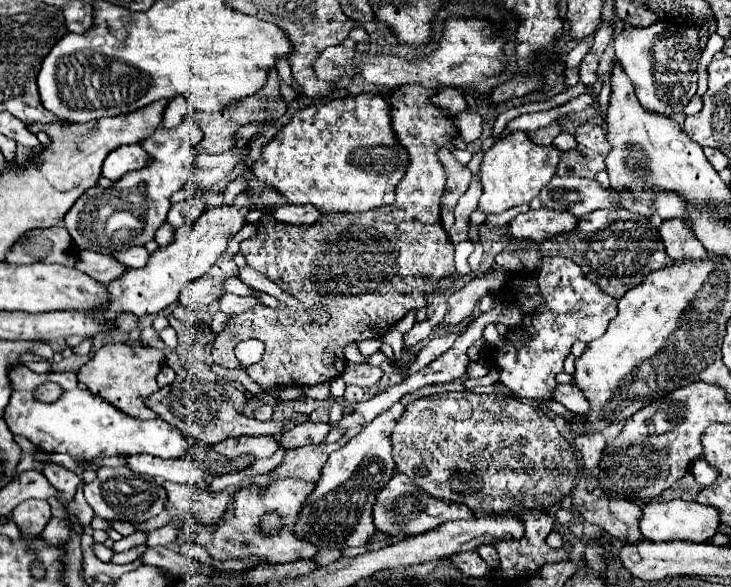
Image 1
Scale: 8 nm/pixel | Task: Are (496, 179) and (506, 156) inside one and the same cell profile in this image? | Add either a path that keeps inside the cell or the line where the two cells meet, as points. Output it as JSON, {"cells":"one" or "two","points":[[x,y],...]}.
{"cells":"one","points":[[499,168]]}

